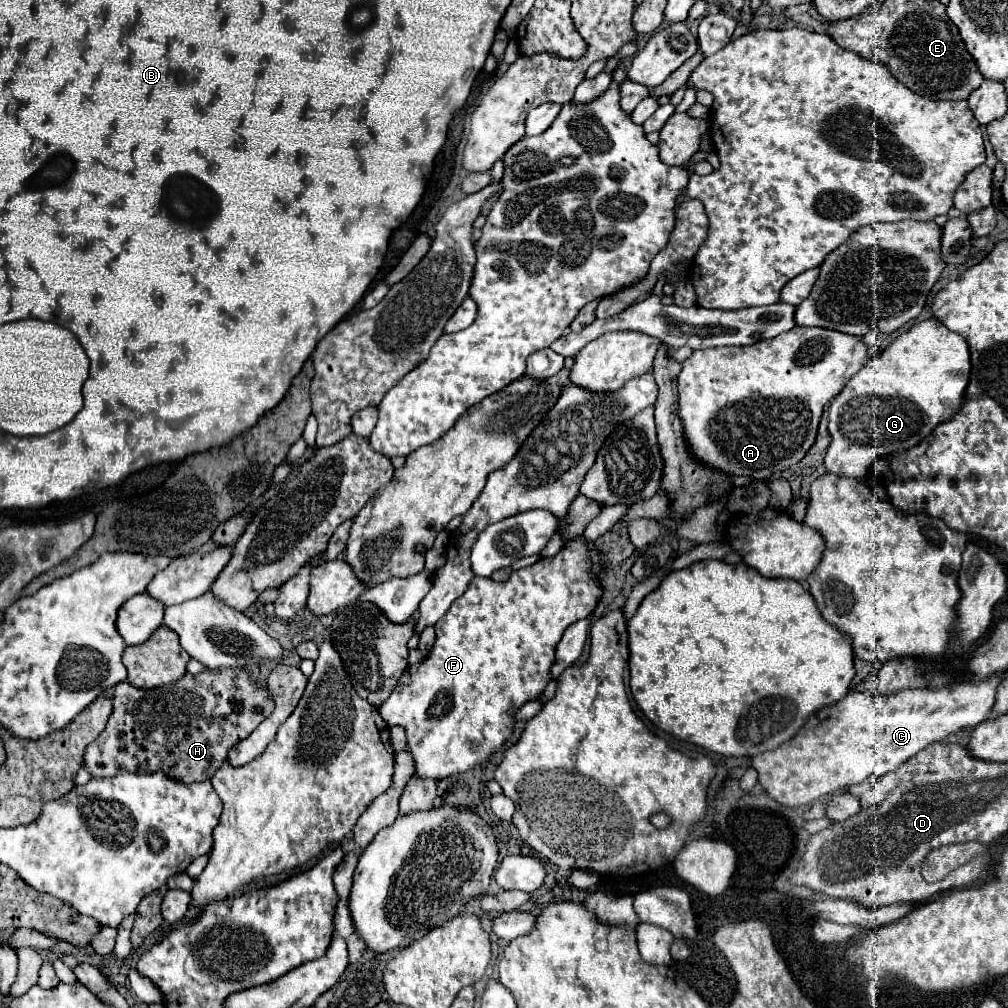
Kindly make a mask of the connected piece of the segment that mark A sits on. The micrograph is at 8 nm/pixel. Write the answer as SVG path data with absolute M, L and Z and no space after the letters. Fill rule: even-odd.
M795 325L793 329L773 337L773 339L765 339L747 347L713 347L713 349L699 349L693 351L693 355L689 359L683 361L683 371L679 375L679 419L683 425L683 439L687 443L687 451L689 455L701 463L707 465L715 471L721 471L725 475L747 475L751 479L757 481L767 481L771 477L775 477L777 473L781 473L783 469L799 463L805 453L809 451L809 447L813 445L815 437L817 437L817 425L823 413L823 407L847 385L847 381L861 369L863 363L869 361L869 349L863 343L861 337L853 337L853 335L845 335L839 331L831 331L831 329L819 329L819 327L799 327Z

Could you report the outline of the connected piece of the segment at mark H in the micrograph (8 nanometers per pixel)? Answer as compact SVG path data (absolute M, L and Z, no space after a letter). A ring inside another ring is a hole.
M229 667L223 671L205 669L201 675L185 673L179 681L161 685L155 689L137 689L127 681L115 685L113 691L113 713L103 733L87 747L83 765L89 769L93 779L115 777L119 769L133 773L157 773L163 771L167 777L179 783L207 781L223 765L231 747L251 735L251 731L267 719L275 709L271 691L265 685L257 685L255 679L243 667Z

